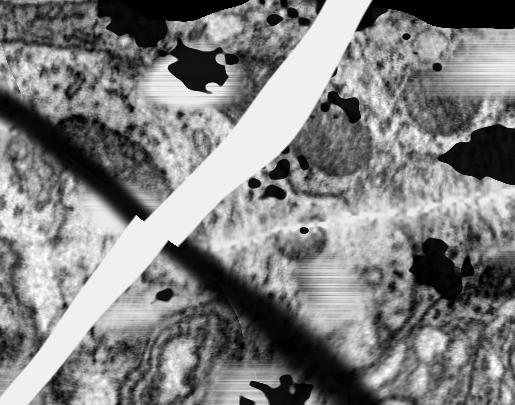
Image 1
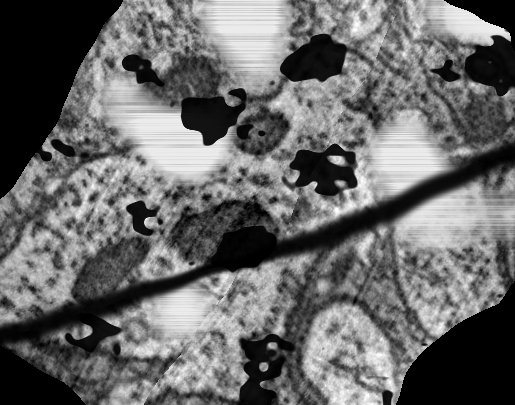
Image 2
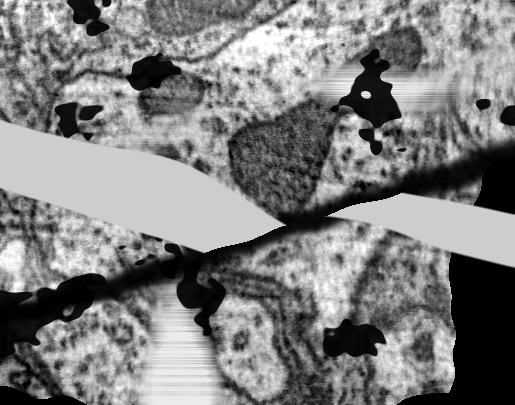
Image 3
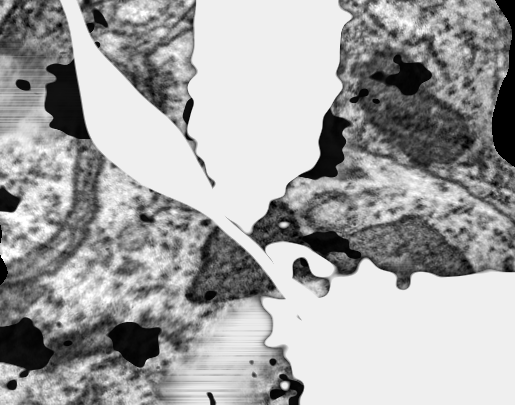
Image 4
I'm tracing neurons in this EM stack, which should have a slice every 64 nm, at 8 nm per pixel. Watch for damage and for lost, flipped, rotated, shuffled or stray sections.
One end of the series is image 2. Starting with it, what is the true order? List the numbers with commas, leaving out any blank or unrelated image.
2, 3, 1, 4

